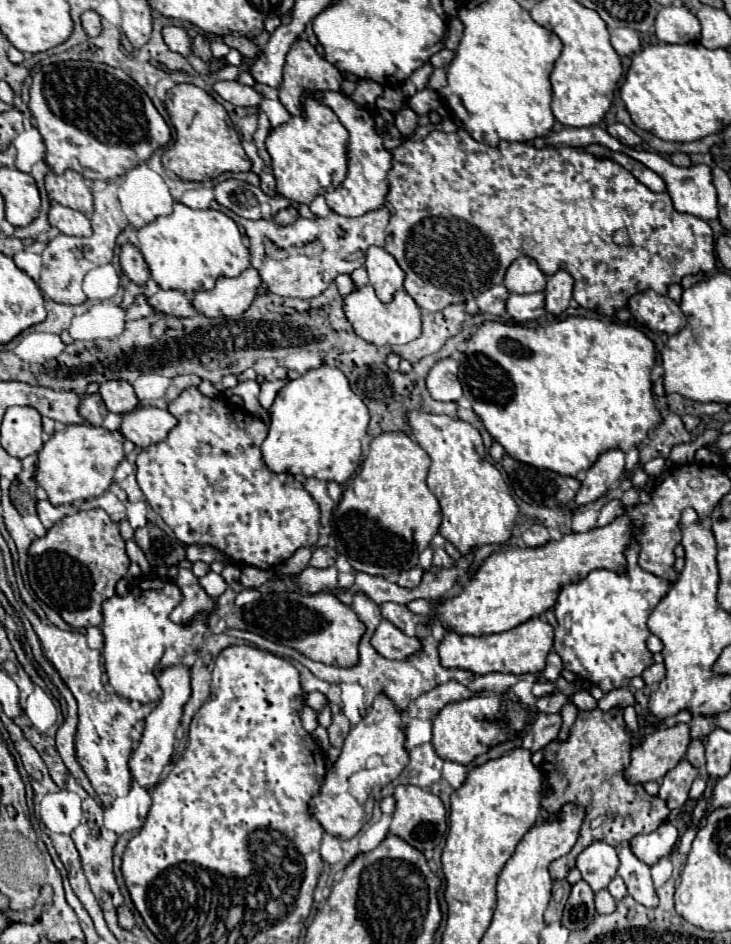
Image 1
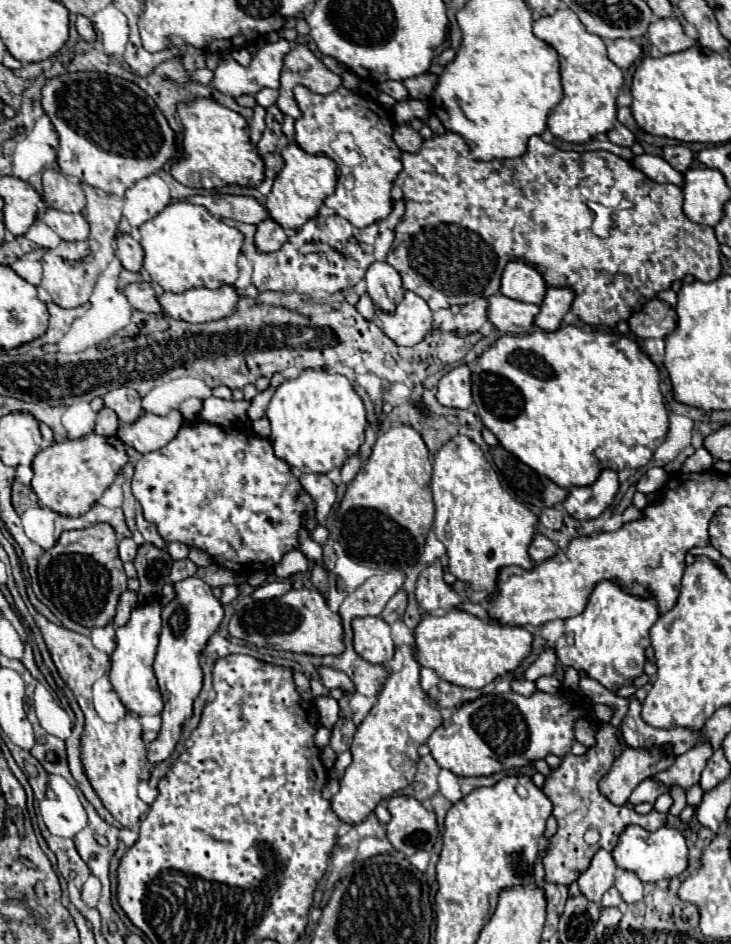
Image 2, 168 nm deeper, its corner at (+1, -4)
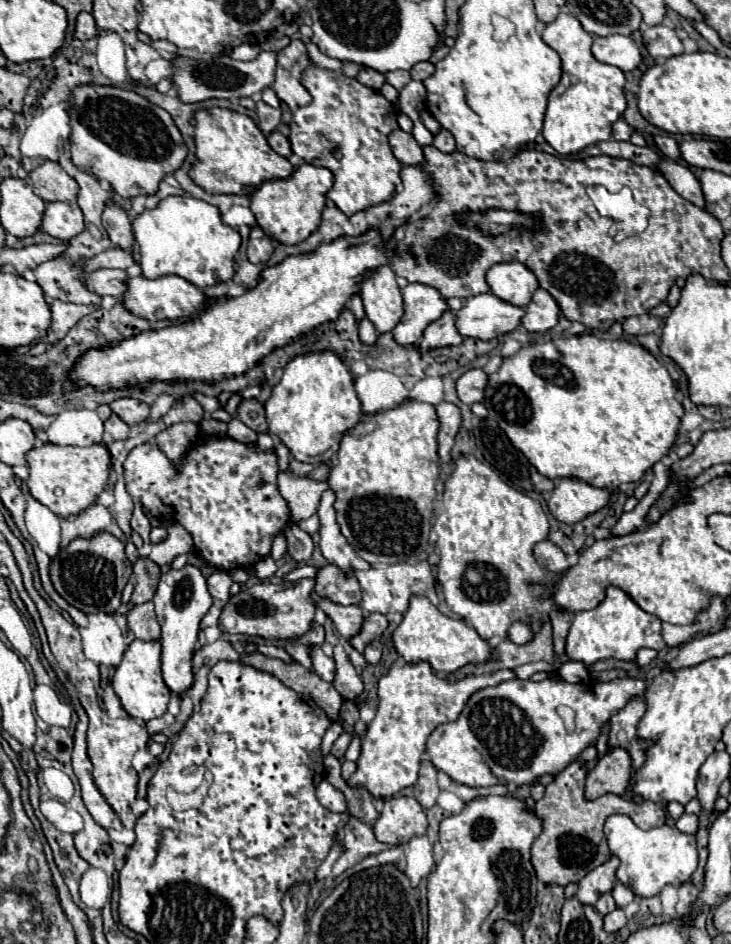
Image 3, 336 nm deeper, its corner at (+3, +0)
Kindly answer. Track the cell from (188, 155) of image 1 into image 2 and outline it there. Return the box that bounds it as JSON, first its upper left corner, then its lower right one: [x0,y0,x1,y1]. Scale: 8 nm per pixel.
[172,99,266,191]

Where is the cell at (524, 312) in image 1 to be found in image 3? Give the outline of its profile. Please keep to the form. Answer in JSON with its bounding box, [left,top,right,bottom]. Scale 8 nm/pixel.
[456,293,524,339]

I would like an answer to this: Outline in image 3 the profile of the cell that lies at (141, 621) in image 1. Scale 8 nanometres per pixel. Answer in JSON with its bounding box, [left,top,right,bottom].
[110,639,170,721]

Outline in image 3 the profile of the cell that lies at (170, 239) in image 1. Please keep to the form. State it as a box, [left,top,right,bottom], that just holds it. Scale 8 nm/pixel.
[132,197,240,289]

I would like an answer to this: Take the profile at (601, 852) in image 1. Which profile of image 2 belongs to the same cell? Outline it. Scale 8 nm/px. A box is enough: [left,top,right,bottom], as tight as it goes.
[578,849,616,903]

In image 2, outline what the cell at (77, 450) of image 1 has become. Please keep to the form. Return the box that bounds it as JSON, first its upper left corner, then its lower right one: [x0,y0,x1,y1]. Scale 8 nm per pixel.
[32,433,126,517]

